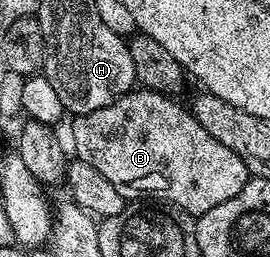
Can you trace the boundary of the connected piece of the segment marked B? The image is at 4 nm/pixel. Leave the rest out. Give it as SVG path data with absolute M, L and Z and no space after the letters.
M139 87L137 90L126 92L119 100L113 100L112 103L100 110L92 110L83 116L74 116L72 120L74 125L70 128L71 141L69 140L73 155L79 160L88 162L88 166L92 166L92 170L100 170L100 174L104 174L104 178L108 178L108 182L112 182L112 186L116 186L116 190L120 190L120 194L126 197L127 201L138 202L145 198L150 202L175 204L177 208L182 208L195 218L202 216L208 210L212 210L212 206L220 206L220 202L228 202L228 198L236 198L236 194L240 194L240 190L244 190L247 180L251 179L251 174L244 166L244 162L240 162L238 155L232 154L232 150L228 150L228 146L216 142L216 138L212 138L212 134L208 134L208 130L204 130L204 126L200 126L200 122L196 122L189 107L182 105L181 108L177 104L178 102L177 99L166 96L163 92L152 92L149 88Z

